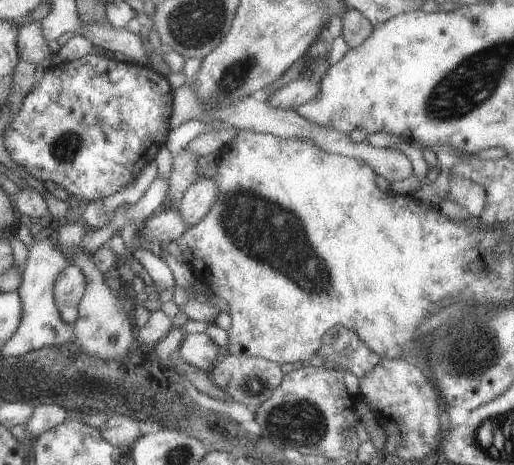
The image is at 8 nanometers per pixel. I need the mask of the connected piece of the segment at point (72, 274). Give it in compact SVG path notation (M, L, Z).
M69 265L67 269L59 271L53 287L55 307L59 309L59 317L63 323L75 325L77 321L77 305L85 293L85 275L77 265Z

